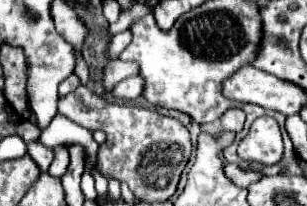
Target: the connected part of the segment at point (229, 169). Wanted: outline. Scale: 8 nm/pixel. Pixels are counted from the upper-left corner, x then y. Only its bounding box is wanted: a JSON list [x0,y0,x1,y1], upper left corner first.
[224,163,262,187]

